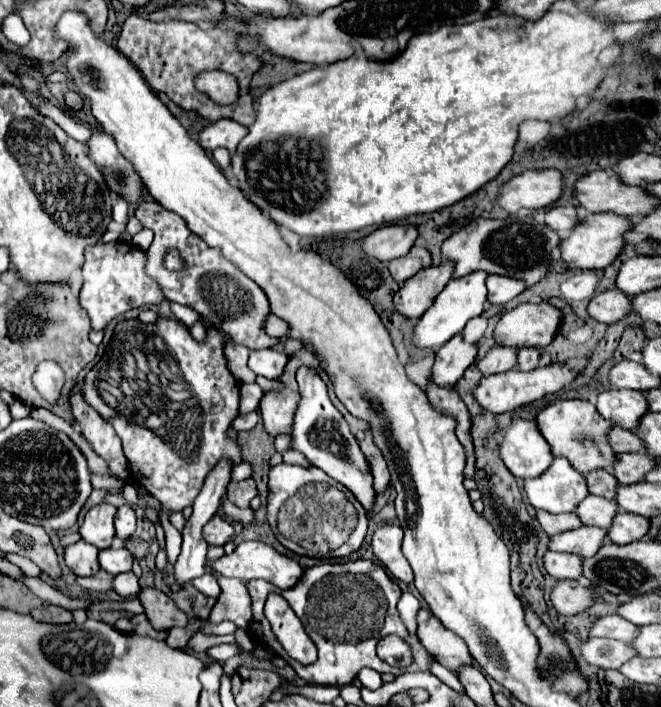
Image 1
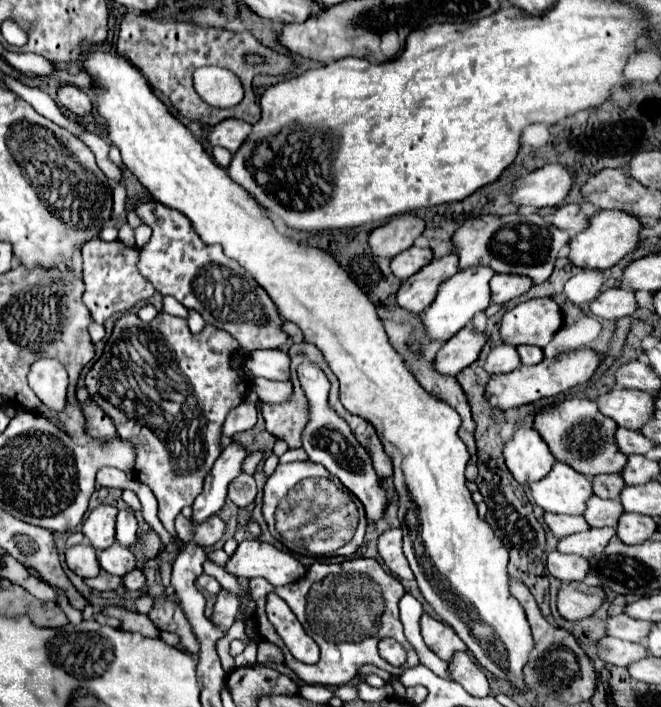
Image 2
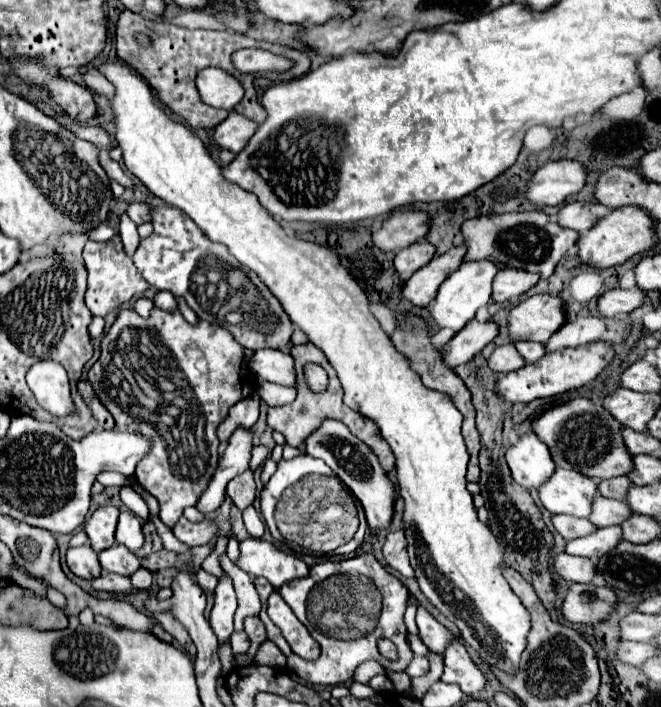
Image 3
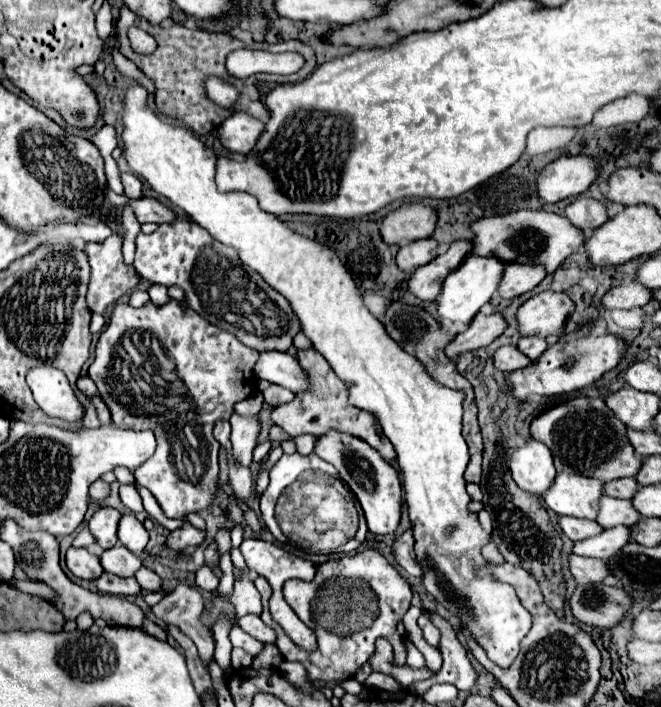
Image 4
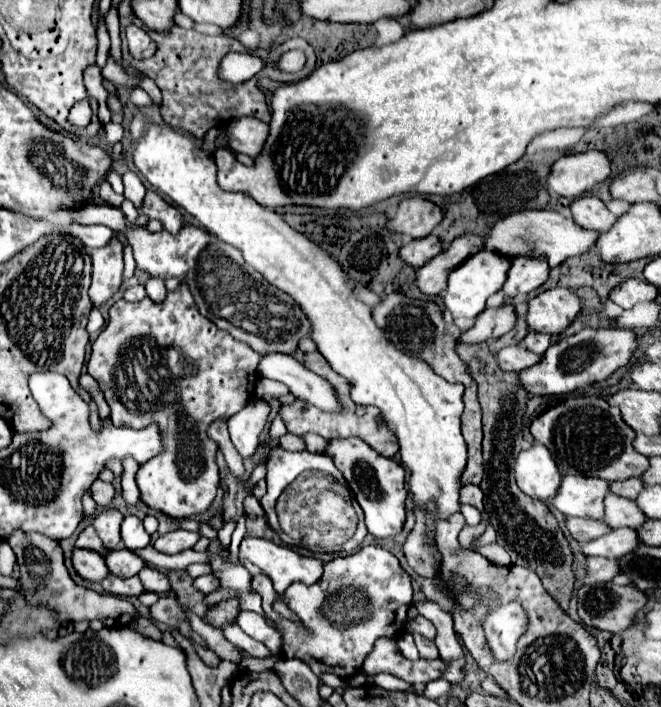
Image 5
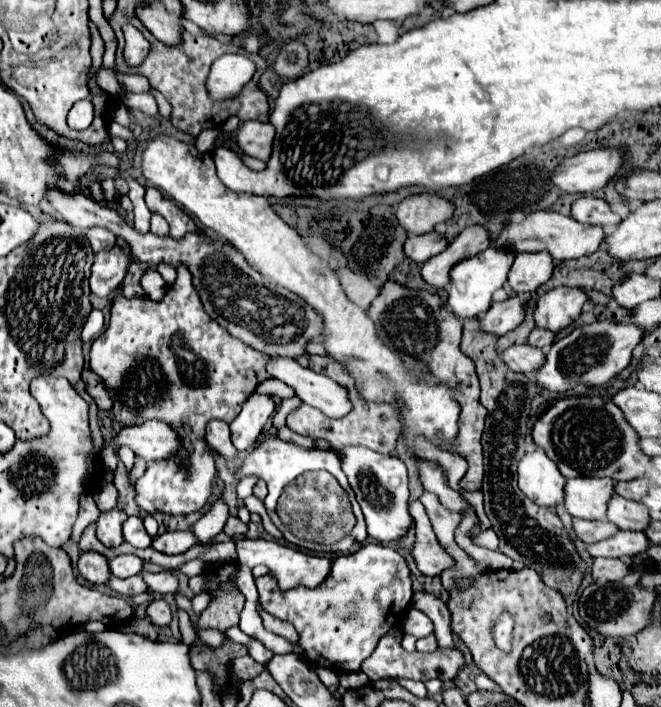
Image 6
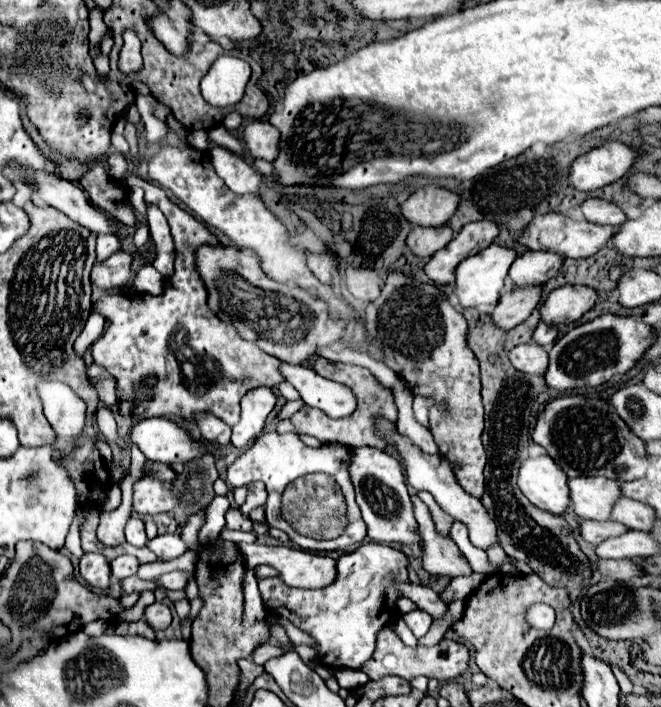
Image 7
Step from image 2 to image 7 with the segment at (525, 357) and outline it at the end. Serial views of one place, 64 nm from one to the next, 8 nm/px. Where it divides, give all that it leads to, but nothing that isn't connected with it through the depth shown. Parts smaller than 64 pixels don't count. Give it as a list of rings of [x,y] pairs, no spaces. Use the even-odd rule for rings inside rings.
[[[540,322],[538,328],[534,330],[532,342],[540,344],[540,346],[550,346],[550,344],[554,344],[556,334],[558,334],[558,330],[556,330],[554,326],[548,326],[548,324],[542,324],[542,322]]]

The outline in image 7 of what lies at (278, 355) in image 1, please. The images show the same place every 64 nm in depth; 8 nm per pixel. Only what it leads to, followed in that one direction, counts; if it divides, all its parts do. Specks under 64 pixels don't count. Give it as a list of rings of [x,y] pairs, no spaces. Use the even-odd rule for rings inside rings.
[[[284,362],[280,364],[280,374],[300,392],[300,398],[308,406],[320,408],[332,418],[344,418],[356,410],[356,398],[348,386],[336,384],[316,374],[312,368]]]

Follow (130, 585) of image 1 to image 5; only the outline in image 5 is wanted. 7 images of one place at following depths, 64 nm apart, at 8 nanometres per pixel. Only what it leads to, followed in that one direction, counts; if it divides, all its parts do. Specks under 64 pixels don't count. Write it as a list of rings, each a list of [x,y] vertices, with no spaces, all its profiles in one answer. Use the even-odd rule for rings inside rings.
[[[144,566],[140,572],[138,572],[144,588],[148,592],[156,592],[156,594],[166,594],[170,592],[170,584],[168,584],[168,578],[166,574],[158,572],[156,568],[150,568],[150,566]]]

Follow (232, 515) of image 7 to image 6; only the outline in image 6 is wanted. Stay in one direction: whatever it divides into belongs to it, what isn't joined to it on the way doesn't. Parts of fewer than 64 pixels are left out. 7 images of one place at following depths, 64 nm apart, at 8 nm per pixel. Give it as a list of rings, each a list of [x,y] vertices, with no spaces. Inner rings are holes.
[[[230,516],[228,518],[228,522],[226,522],[226,526],[224,526],[224,534],[228,534],[228,536],[234,536],[234,534],[238,534],[238,532],[246,532],[246,524],[240,520],[240,518],[234,518],[234,516]]]

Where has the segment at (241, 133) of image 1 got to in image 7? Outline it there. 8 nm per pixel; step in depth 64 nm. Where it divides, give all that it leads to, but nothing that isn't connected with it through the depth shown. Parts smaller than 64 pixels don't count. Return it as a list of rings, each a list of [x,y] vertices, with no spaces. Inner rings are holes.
[[[256,120],[244,128],[242,140],[254,158],[272,162],[278,156],[278,136],[278,130],[270,122]]]

